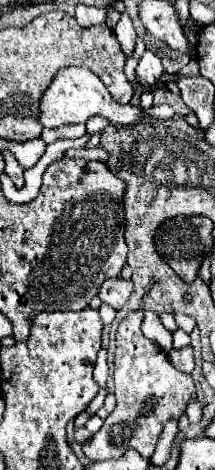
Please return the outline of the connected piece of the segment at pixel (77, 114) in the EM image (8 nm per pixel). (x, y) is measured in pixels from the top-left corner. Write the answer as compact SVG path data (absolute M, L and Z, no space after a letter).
M67 67L55 75L55 81L49 85L47 93L43 93L41 103L41 123L43 127L59 127L63 123L85 123L89 117L101 115L111 123L139 123L141 107L133 105L119 105L113 97L109 97L105 85L83 67Z

